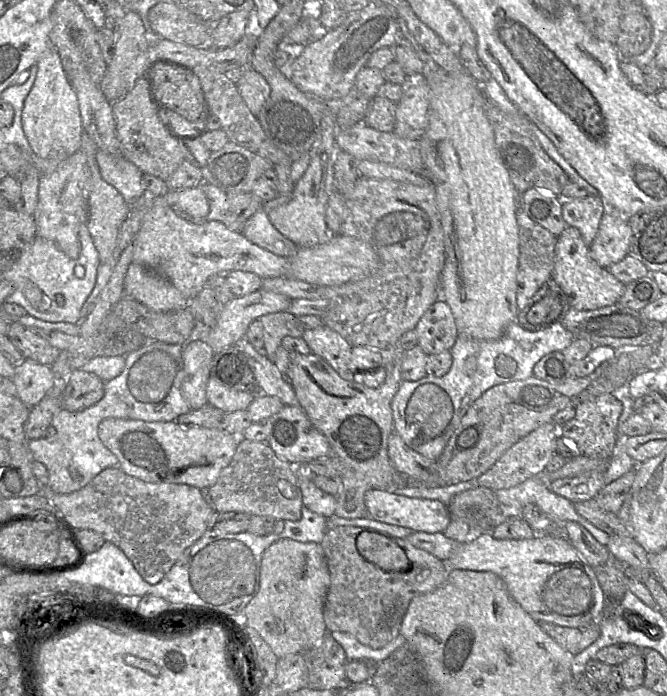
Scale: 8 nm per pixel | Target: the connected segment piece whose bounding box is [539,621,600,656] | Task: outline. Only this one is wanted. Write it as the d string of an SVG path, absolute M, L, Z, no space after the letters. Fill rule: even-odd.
M539 622L541 628L573 656L595 642L600 636L600 626L589 624L581 627L566 627L551 622Z

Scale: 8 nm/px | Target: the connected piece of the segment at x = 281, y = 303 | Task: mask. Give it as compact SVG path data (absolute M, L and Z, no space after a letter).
M263 289L234 297L229 303L221 306L215 326L208 334L207 344L214 354L237 344L245 338L251 322L266 314L286 311L291 301L283 294Z

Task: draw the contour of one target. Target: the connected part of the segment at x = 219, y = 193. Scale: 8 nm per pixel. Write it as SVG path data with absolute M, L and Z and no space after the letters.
M202 182L200 184L204 190L204 193L209 202L209 212L205 217L194 217L188 212L175 209L176 212L184 219L202 223L207 221L220 221L228 229L232 231L242 232L242 228L246 221L241 220L230 208L227 201L227 194L218 188L207 182Z

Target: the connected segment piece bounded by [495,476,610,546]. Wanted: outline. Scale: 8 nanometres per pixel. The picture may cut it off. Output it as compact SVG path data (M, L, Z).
M533 476L507 489L495 490L499 501L510 510L510 516L520 514L527 504L538 505L553 521L575 521L585 527L597 541L608 544L610 535L580 516L574 503L553 492L543 476Z

